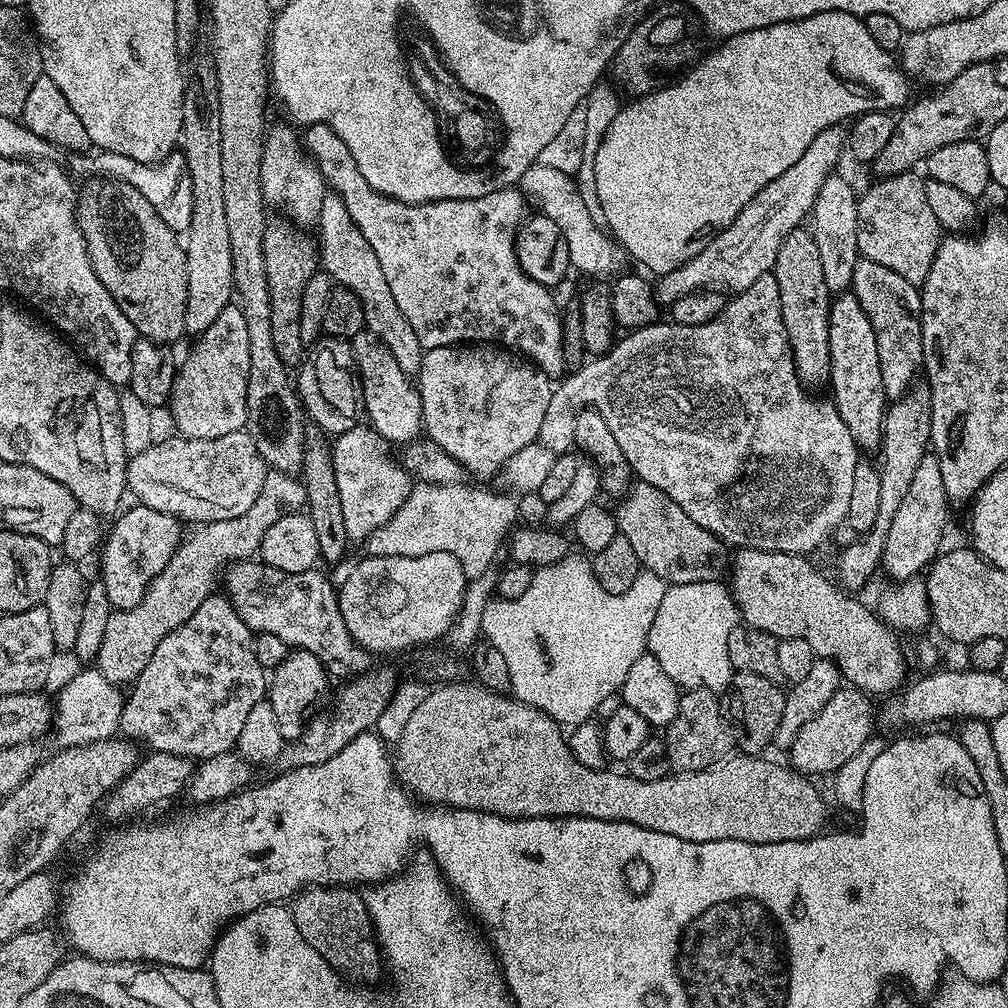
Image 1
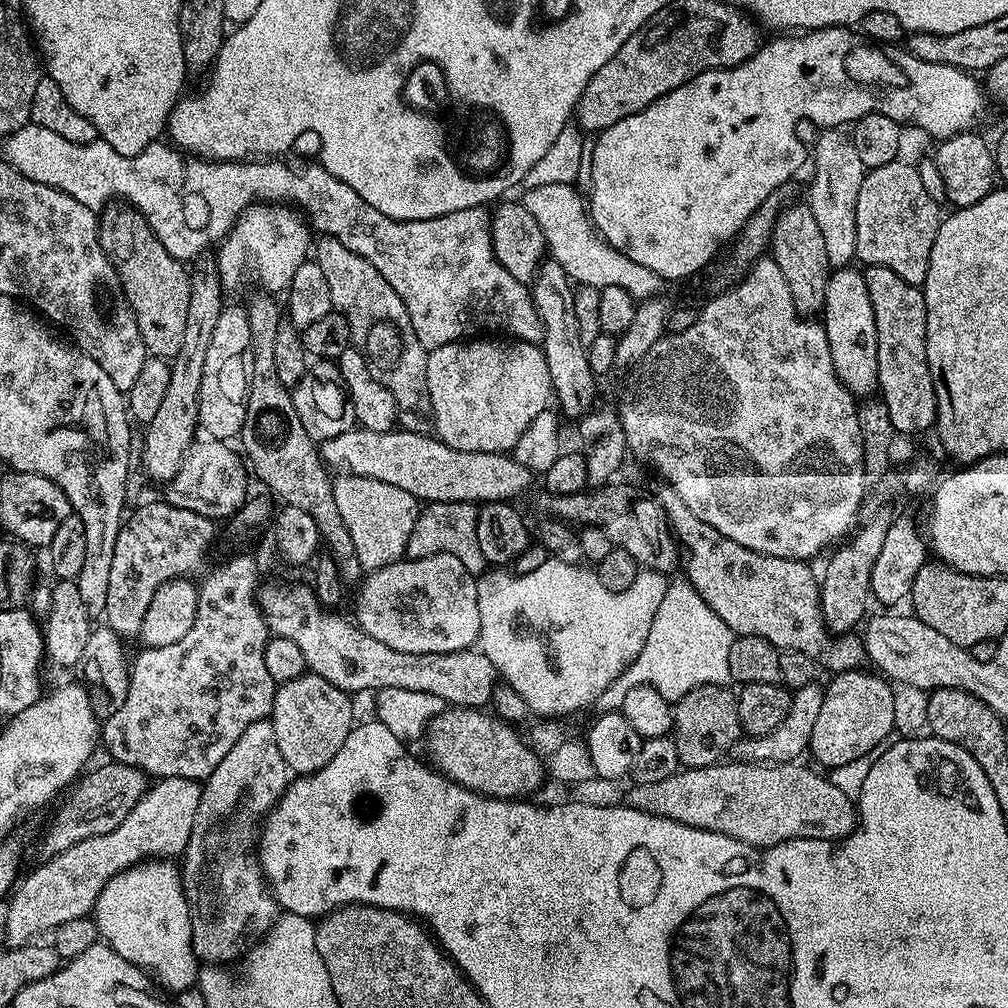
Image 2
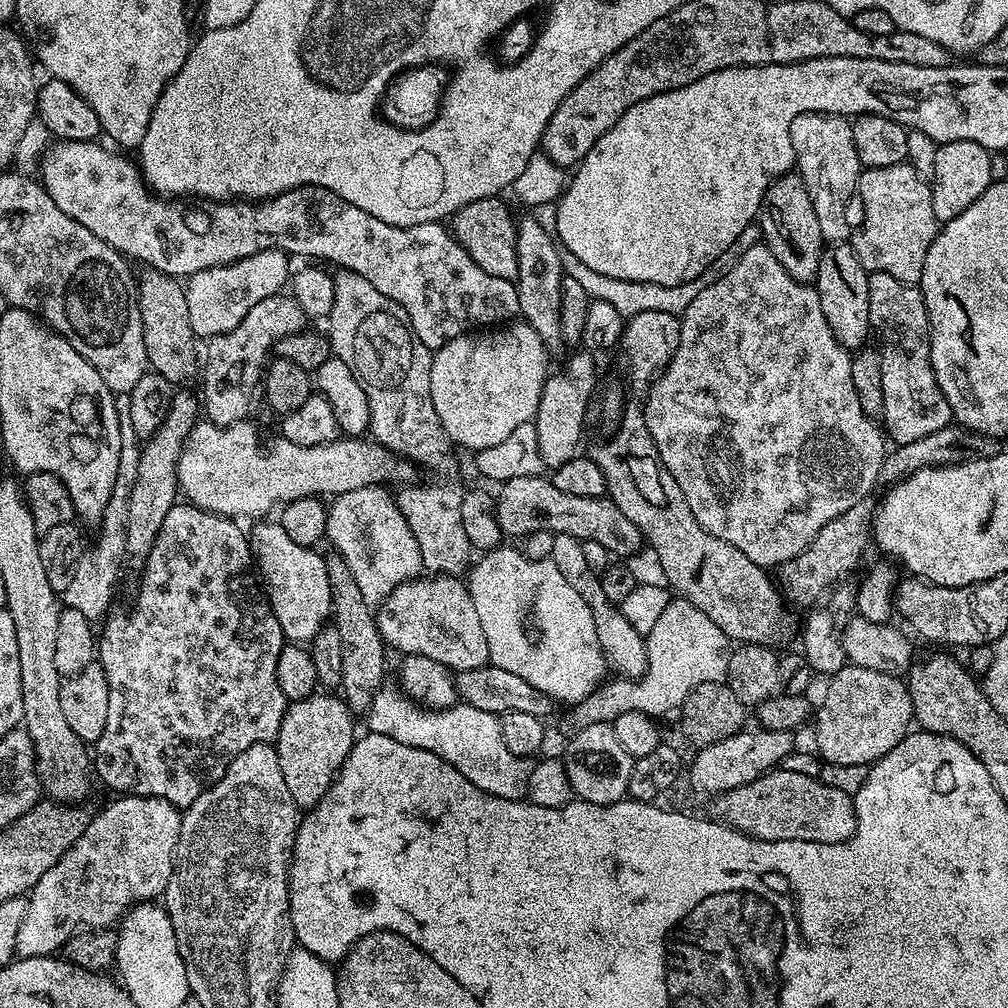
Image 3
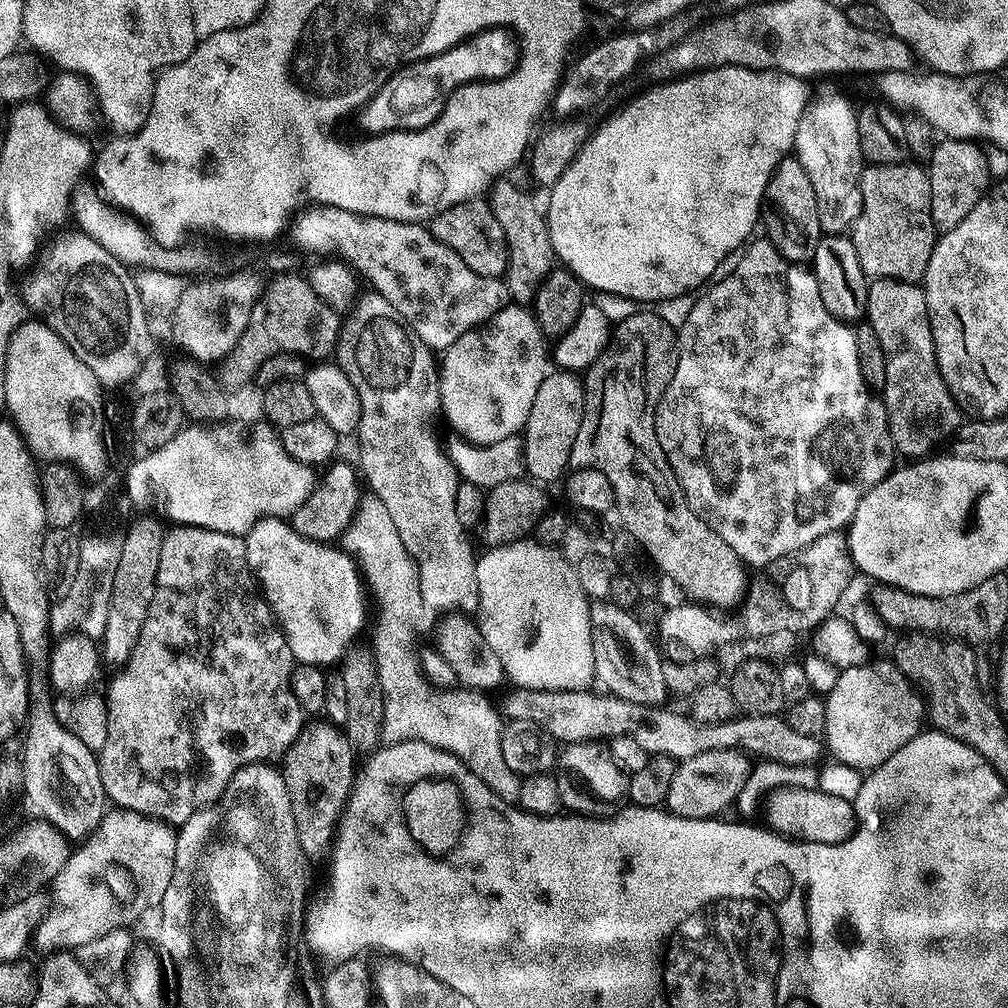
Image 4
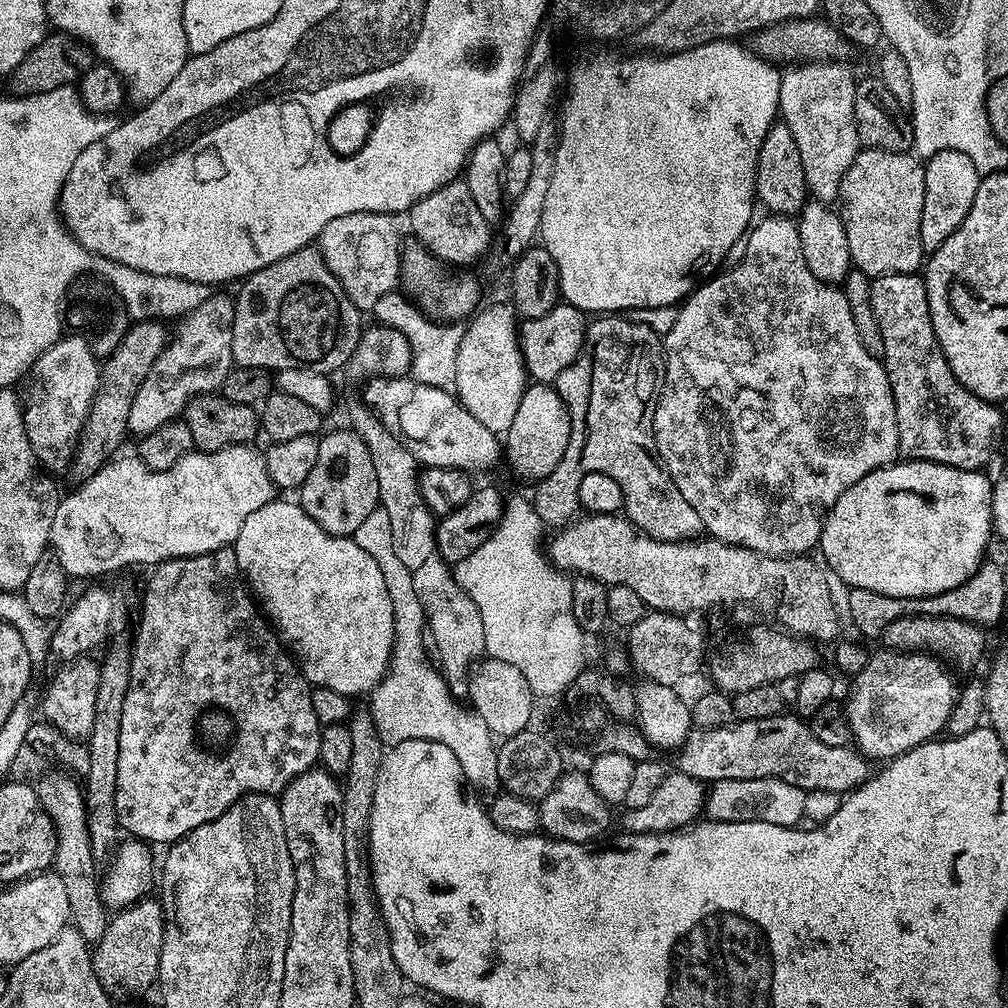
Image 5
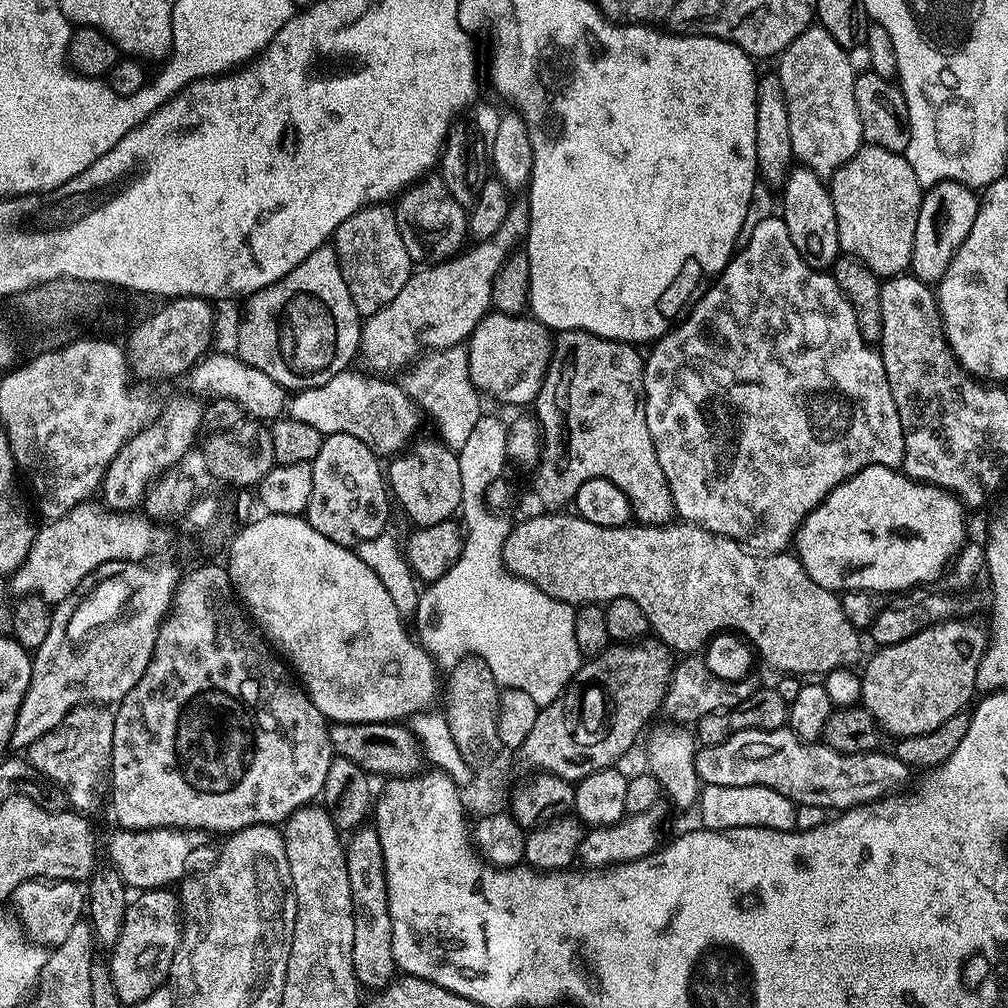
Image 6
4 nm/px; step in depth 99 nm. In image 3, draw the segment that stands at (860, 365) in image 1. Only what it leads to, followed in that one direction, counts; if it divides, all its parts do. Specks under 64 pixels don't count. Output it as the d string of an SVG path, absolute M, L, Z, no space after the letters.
M848 242L828 244L822 254L822 262L818 262L814 287L818 294L818 302L822 302L822 314L826 314L826 322L830 322L830 330L834 330L834 338L838 338L841 346L849 350L859 350L870 340L872 323L870 322L869 275L862 262L858 262L855 247Z

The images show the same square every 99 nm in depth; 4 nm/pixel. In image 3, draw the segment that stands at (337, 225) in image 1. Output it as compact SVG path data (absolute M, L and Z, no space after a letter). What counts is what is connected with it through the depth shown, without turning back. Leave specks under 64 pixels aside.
M342 268L332 280L334 300L332 312L326 317L326 335L332 341L335 356L354 370L354 378L366 390L371 439L413 465L421 464L440 476L454 475L454 445L434 410L434 398L430 398L433 349L416 337L408 325L406 310L366 282L362 274Z

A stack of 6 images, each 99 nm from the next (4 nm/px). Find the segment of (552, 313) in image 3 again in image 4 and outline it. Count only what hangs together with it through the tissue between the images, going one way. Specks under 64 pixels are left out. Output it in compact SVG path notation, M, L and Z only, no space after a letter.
M512 178L492 180L486 199L494 218L498 218L498 226L502 226L502 234L506 234L508 268L503 279L507 283L509 297L516 302L528 302L533 299L537 285L552 271L556 252L552 249L548 222L541 205L539 208L514 181L508 179Z

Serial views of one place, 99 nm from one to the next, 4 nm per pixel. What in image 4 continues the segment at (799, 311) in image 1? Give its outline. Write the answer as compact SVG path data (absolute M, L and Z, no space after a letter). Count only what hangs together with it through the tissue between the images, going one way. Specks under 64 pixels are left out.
M787 154L777 162L772 171L768 185L764 191L762 205L762 228L765 228L767 239L782 255L796 264L804 264L811 261L814 250L821 238L820 223L818 222L818 198L814 198L814 185L810 183L810 174L806 174L806 166L797 160L795 155Z

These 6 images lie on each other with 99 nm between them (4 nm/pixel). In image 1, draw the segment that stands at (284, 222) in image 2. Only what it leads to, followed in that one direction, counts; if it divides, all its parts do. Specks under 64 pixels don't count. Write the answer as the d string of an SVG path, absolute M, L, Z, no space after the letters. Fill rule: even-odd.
M287 123L284 124L278 125L273 132L271 129L264 142L264 157L260 163L260 181L264 198L269 205L274 204L281 208L288 215L285 217L289 221L315 221L322 210L322 202L326 195L326 181L319 168L316 167L315 160L306 158L302 151L301 137L300 140L296 137L295 130L297 129ZM300 148L302 153L300 153Z

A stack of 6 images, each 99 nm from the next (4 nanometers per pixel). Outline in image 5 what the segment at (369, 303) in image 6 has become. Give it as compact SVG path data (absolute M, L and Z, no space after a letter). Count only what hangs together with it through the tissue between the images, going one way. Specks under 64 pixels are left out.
M389 213L344 214L328 222L316 239L327 268L334 273L345 295L361 313L369 313L379 298L393 291L400 279L402 239Z

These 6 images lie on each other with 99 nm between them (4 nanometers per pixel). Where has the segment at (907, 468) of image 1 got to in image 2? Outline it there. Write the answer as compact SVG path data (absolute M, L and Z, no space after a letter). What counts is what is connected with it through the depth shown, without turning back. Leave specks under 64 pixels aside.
M888 510L877 511L873 516L876 517L860 530L858 528L847 542L841 543L831 553L833 556L829 558L828 565L824 568L824 576L822 572L819 577L820 605L824 622L836 634L851 633L855 629L852 627L865 619L869 611L868 600L870 604L873 599L870 574L874 574L874 561L877 560L878 554L882 554L882 546L886 542L886 530L890 530L894 519L893 513L888 513Z

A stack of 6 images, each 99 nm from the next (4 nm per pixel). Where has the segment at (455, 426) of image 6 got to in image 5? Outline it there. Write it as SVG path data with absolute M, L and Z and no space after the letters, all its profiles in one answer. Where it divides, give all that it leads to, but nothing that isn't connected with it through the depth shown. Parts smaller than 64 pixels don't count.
M398 290L388 292L379 298L371 313L375 321L385 323L390 328L396 328L410 342L411 366L409 373L411 379L422 385L445 390L455 385L458 346L461 345L466 330L463 323L435 322L428 319L417 305L408 301L407 297Z

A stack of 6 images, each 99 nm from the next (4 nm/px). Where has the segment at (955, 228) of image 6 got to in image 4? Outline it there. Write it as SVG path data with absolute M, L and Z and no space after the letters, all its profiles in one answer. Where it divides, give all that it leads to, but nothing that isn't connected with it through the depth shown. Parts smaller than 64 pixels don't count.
M944 138L930 153L926 171L930 182L930 214L937 233L954 230L954 226L958 226L958 222L962 222L962 218L974 210L990 187L988 158L985 149L980 149L976 144L979 143L968 138Z

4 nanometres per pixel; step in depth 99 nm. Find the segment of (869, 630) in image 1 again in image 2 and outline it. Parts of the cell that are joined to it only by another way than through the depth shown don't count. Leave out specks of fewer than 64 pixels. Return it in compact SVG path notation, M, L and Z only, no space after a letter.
M667 486L661 489L661 492L658 492L659 502L668 515L668 523L671 524L677 541L686 553L686 564L688 560L687 581L736 636L766 638L766 642L770 642L778 649L798 650L802 654L812 656L821 669L829 668L829 673L832 674L855 672L863 665L860 663L865 663L864 642L859 635L840 634L832 638L836 640L828 640L830 629L824 622L820 605L820 581L817 573L812 573L805 561L774 558L750 550L746 546L738 546L738 542L730 542L730 538L718 534L714 526L702 522L702 518L698 518L694 510L690 510L686 502L682 502L682 498L678 498L674 489Z

